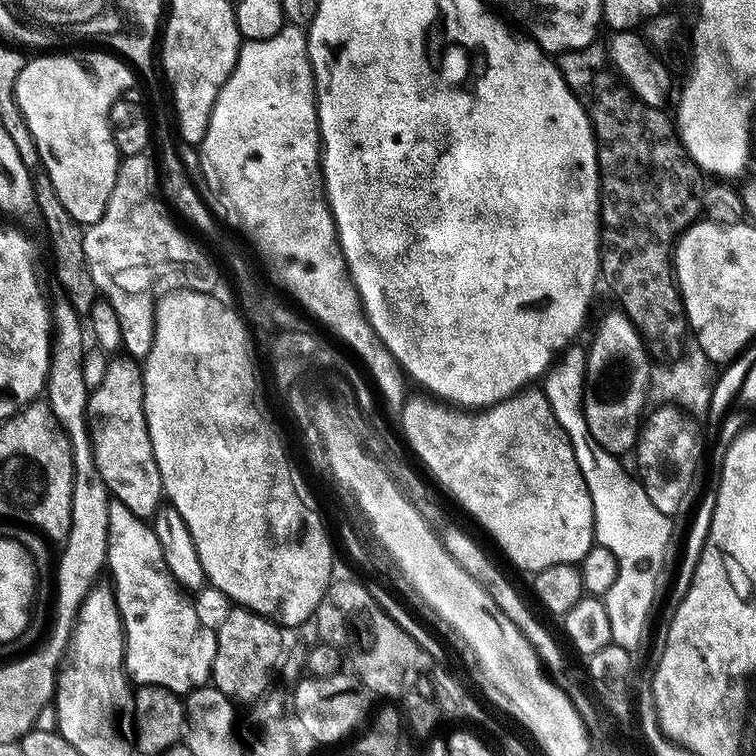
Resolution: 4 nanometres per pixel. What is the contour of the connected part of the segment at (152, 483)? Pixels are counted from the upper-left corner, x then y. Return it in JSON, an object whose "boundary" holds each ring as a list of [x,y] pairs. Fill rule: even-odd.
{"boundary":[[[122,354],[109,359],[106,378],[100,388],[92,390],[88,397],[88,430],[92,433],[96,465],[109,493],[136,516],[155,517],[165,494],[146,426],[144,373],[133,357]]]}

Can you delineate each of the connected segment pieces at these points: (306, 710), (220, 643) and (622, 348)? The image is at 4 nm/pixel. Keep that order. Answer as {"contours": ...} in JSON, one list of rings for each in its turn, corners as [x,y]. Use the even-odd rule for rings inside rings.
{"contours":[[[[350,674],[307,679],[297,682],[292,696],[290,692],[291,707],[292,704],[296,707],[294,711],[296,720],[303,723],[308,733],[311,733],[311,737],[315,738],[317,745],[320,746],[336,744],[343,736],[350,735],[351,737],[365,723],[369,715],[368,699],[370,696],[364,685],[357,682],[356,678]],[[364,715],[366,715],[365,720]]],[[[232,606],[229,609],[224,621],[214,628],[216,653],[210,680],[218,690],[222,690],[222,694],[226,694],[234,702],[255,702],[270,688],[268,679],[272,676],[272,667],[280,660],[285,633],[281,625],[273,624],[265,616],[259,616],[248,608]]],[[[623,310],[608,312],[596,328],[592,345],[587,345],[588,361],[584,375],[584,417],[594,442],[613,456],[631,453],[640,434],[645,415],[644,400],[649,399],[652,387],[653,361],[648,361],[648,348],[640,331]]]]}

